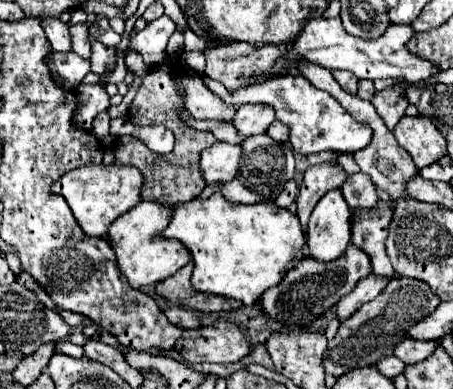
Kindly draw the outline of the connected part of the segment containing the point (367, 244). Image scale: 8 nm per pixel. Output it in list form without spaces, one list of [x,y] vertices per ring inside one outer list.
[[[380,200],[376,210],[352,210],[352,244],[372,258],[372,272],[378,276],[394,276],[386,254],[386,236],[392,220],[394,204]]]

